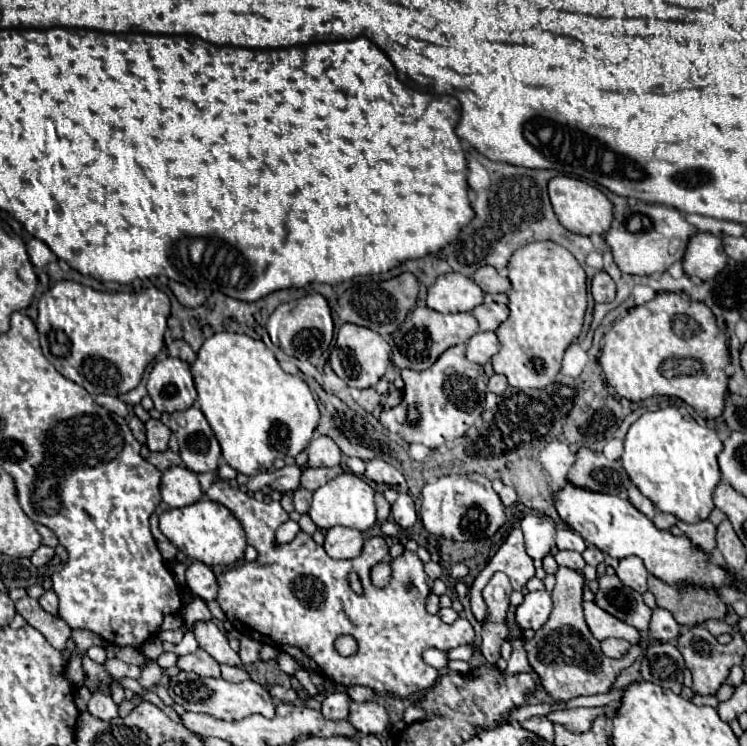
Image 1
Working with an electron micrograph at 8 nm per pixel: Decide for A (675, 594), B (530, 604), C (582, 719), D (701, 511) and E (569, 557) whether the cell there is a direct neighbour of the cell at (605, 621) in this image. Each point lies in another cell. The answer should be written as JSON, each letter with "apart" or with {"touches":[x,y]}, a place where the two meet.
{"A":"apart","B":"apart","C":"apart","D":"apart","E":"apart"}

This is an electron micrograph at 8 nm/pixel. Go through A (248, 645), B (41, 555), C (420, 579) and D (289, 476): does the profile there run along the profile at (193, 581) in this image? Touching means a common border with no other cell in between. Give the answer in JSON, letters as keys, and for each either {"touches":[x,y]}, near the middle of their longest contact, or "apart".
{"A":"apart","B":"apart","C":{"touches":[218,585]},"D":"apart"}

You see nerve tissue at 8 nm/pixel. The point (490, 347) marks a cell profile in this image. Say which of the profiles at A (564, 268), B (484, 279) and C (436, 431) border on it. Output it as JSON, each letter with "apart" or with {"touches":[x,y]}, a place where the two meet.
{"A":{"touches":[499,345]},"B":"apart","C":{"touches":[473,361]}}

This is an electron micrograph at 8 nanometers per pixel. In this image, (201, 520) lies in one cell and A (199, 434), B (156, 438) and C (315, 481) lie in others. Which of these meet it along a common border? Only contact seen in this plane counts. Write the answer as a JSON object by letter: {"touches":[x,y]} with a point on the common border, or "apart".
{"A":"apart","B":"apart","C":"apart"}

